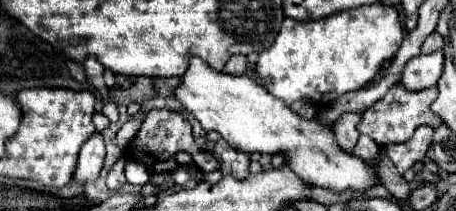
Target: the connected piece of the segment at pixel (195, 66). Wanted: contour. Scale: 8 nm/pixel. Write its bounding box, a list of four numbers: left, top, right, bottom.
[174,58,380,194]

